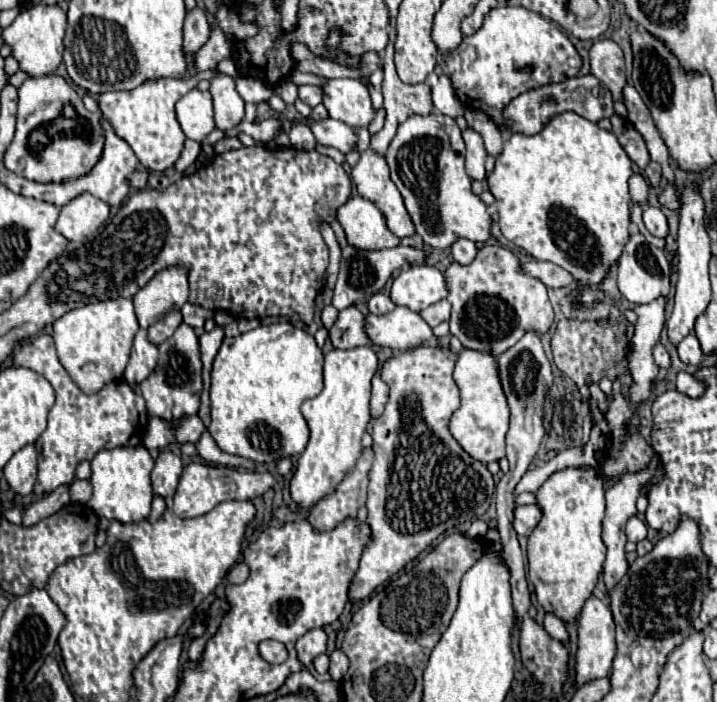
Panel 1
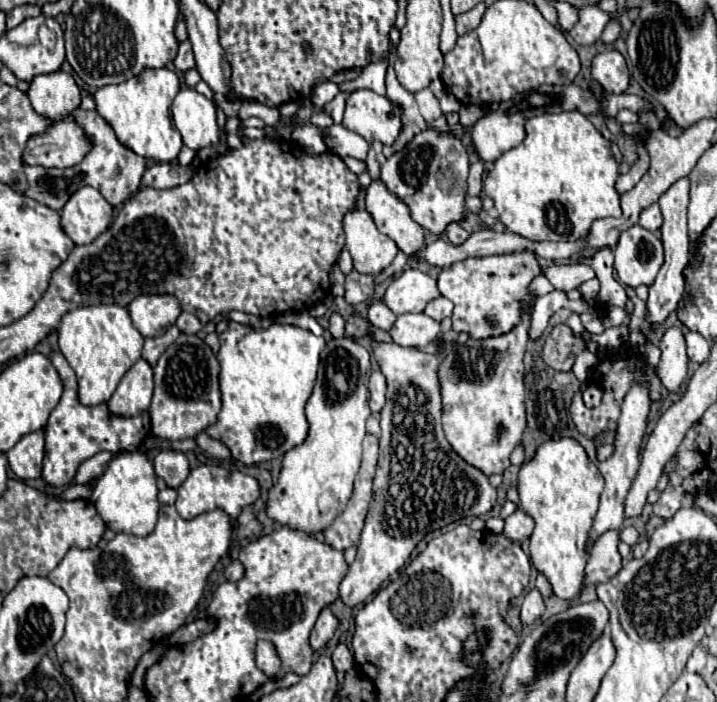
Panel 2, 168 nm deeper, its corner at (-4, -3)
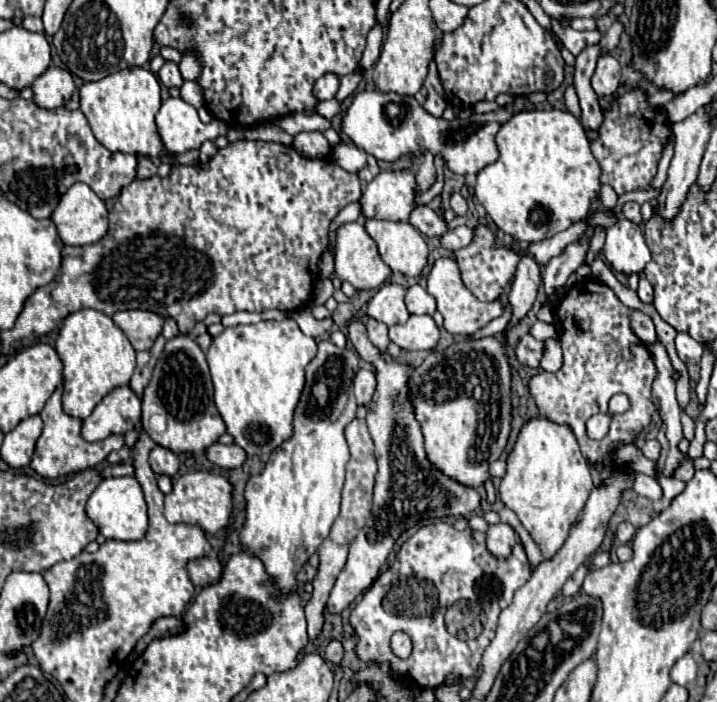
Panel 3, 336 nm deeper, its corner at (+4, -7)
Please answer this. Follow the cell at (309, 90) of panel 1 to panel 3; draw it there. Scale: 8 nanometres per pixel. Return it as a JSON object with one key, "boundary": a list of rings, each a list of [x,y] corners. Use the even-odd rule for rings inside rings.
{"boundary":[[[324,73],[316,83],[314,83],[314,95],[316,99],[324,101],[324,99],[332,99],[338,91],[340,85],[340,77],[336,73]]]}

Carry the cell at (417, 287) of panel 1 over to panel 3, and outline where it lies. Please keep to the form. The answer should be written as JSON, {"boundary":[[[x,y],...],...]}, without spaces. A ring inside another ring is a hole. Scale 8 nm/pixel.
{"boundary":[[[384,283],[374,293],[374,297],[368,301],[368,309],[366,309],[368,317],[382,321],[388,327],[396,325],[396,323],[406,323],[410,313],[404,303],[404,293],[406,293],[406,289],[402,285]]]}

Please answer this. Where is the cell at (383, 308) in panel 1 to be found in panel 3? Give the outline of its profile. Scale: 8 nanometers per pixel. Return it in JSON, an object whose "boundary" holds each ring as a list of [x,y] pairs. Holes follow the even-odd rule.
{"boundary":[[[368,319],[366,323],[366,329],[368,329],[368,339],[372,341],[374,347],[378,347],[382,353],[386,351],[386,347],[390,345],[390,339],[388,339],[388,327],[376,319]]]}

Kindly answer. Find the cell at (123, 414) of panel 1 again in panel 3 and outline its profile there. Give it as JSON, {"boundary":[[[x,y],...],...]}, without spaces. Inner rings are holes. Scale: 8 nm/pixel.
{"boundary":[[[58,387],[52,397],[46,401],[44,409],[40,411],[42,415],[42,421],[44,421],[44,429],[42,429],[42,435],[36,443],[36,449],[34,449],[34,457],[30,461],[30,467],[42,475],[44,479],[58,479],[58,477],[68,477],[72,473],[78,473],[78,471],[84,471],[88,467],[94,467],[98,463],[102,463],[110,451],[114,449],[120,449],[124,445],[124,437],[122,435],[110,435],[108,439],[104,441],[98,441],[98,443],[88,443],[80,437],[80,419],[76,417],[70,417],[62,411],[62,387]]]}

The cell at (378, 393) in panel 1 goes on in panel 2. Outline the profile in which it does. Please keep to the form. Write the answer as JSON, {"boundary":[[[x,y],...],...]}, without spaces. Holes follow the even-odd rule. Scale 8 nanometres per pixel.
{"boundary":[[[374,369],[372,377],[370,377],[370,409],[374,415],[378,415],[382,411],[386,403],[386,379],[380,373],[380,369]]]}

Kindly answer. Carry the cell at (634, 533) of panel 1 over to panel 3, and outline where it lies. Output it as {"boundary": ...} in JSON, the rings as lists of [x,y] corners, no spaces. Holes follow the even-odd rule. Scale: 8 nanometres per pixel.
{"boundary":[[[622,521],[622,523],[616,527],[616,539],[618,539],[620,543],[630,543],[632,537],[634,537],[634,533],[636,533],[636,529],[634,529],[632,523],[628,523],[628,521]]]}

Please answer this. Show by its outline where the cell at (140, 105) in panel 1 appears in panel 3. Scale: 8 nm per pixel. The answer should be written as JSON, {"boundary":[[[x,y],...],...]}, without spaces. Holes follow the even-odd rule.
{"boundary":[[[134,67],[110,73],[102,81],[86,81],[80,87],[80,111],[86,115],[94,137],[110,151],[146,157],[164,157],[162,141],[156,133],[154,115],[160,109],[160,83],[148,69]]]}

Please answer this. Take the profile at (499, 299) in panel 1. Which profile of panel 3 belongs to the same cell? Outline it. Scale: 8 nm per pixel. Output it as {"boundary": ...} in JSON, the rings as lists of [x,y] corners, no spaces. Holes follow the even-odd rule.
{"boundary":[[[436,259],[434,267],[430,269],[428,275],[428,293],[436,299],[436,309],[444,315],[444,329],[452,335],[472,335],[478,329],[486,327],[492,319],[500,317],[504,313],[504,307],[500,301],[492,301],[492,303],[484,303],[478,301],[462,283],[460,279],[460,271],[454,259]]]}

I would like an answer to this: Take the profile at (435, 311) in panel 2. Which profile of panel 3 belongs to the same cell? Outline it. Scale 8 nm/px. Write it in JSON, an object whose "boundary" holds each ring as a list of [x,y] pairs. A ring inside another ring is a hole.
{"boundary":[[[416,283],[406,289],[406,309],[412,315],[432,315],[436,311],[436,301],[426,289]]]}

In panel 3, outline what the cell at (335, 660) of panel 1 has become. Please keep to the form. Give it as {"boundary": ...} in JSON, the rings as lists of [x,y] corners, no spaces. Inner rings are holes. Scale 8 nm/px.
{"boundary":[[[332,639],[332,641],[328,643],[328,647],[326,647],[326,659],[328,659],[328,661],[332,661],[332,663],[336,665],[336,663],[340,663],[340,661],[342,661],[342,655],[344,655],[342,643],[340,643],[340,641],[336,641],[336,639]]]}

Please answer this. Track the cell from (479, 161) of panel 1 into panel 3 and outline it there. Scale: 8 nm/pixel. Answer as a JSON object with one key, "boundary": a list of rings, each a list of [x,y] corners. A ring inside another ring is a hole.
{"boundary":[[[454,193],[454,195],[452,195],[452,199],[450,199],[450,207],[452,207],[452,211],[454,211],[458,217],[466,215],[466,211],[468,211],[466,199],[464,199],[460,193]]]}

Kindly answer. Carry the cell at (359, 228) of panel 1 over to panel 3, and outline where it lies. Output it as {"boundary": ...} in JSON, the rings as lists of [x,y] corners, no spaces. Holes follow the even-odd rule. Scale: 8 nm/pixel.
{"boundary":[[[346,223],[338,229],[336,235],[336,255],[334,255],[334,265],[336,265],[336,277],[340,281],[348,281],[356,291],[370,291],[380,287],[388,277],[390,277],[390,267],[380,259],[378,247],[374,245],[374,239],[366,233],[362,223]]]}

